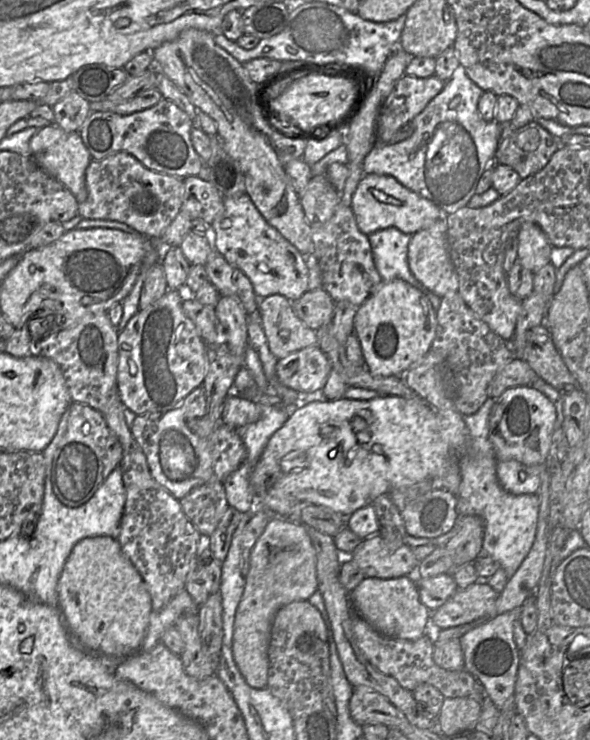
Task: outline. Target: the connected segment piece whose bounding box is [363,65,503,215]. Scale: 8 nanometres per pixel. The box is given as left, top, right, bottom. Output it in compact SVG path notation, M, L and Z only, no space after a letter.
M459 65L443 90L412 120L415 130L411 137L396 144L376 143L364 159L364 175L392 176L432 201L445 215L467 206L482 174L495 162L503 127L496 121L486 122L479 114L478 101L483 93Z

